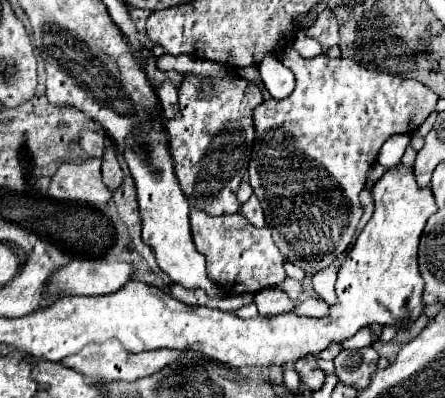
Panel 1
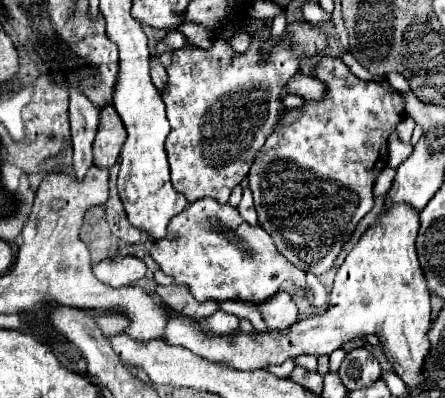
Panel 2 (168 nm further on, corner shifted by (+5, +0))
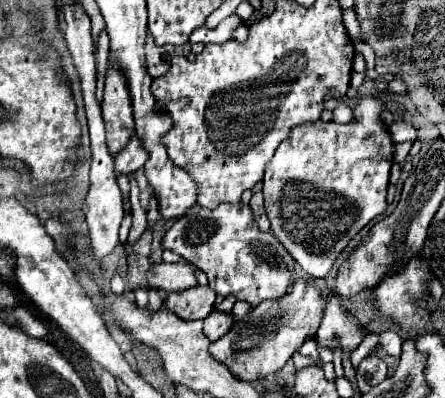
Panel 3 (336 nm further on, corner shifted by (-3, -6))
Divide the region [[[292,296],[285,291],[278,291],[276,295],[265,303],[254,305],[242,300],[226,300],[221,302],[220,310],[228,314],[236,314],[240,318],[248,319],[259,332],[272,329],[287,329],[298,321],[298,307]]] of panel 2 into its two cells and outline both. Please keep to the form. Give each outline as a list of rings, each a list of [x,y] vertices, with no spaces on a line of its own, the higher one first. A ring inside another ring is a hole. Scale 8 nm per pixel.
[[[278,291],[265,303],[258,303],[256,310],[262,314],[262,318],[270,330],[287,329],[299,319],[298,307],[296,306],[290,294]]]
[[[226,300],[221,302],[220,310],[224,310],[224,312],[228,312],[228,314],[236,314],[236,316],[240,318],[248,319],[251,324],[254,326],[254,329],[259,332],[267,332],[270,330],[264,319],[262,318],[262,314],[256,310],[256,305],[251,302],[243,302],[242,300]]]

